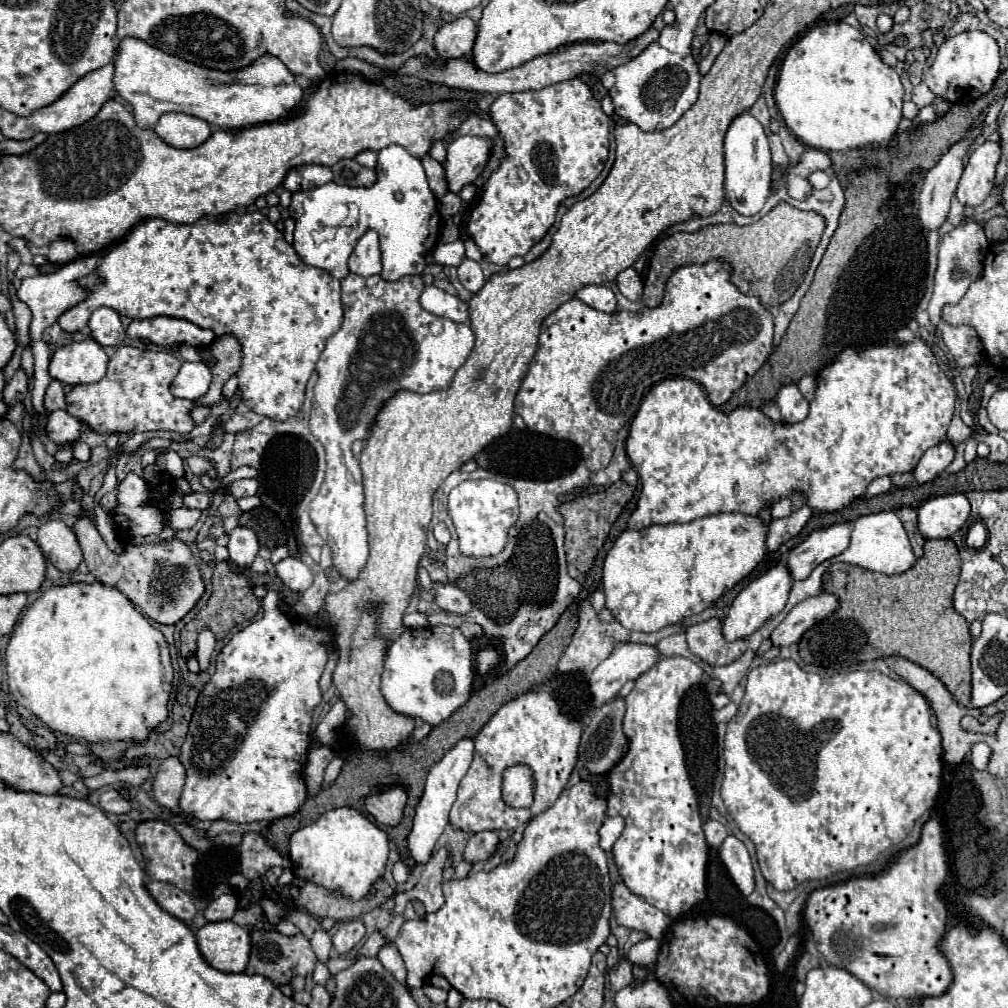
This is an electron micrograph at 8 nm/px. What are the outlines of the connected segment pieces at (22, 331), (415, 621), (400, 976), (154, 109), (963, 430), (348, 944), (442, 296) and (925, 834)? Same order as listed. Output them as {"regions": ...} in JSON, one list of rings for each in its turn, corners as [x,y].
{"regions":[[[[10,279],[10,301],[12,301],[12,307],[14,307],[14,317],[16,317],[16,333],[18,333],[20,345],[24,347],[24,345],[30,343],[28,333],[30,333],[32,313],[30,313],[28,305],[16,297],[16,287],[12,285],[12,279]]],[[[414,612],[404,615],[403,624],[405,628],[422,629],[424,625],[428,625],[428,621],[424,621],[423,613]]],[[[384,945],[378,953],[378,961],[384,965],[384,969],[388,969],[396,977],[396,981],[400,981],[406,987],[406,967],[402,955],[394,945]]],[[[126,37],[118,45],[114,67],[114,87],[132,105],[132,115],[140,129],[154,129],[160,115],[170,111],[204,119],[210,125],[238,129],[284,119],[302,101],[300,85],[288,67],[270,53],[238,71],[218,71],[168,55],[140,39]]],[[[958,415],[952,417],[950,421],[950,427],[948,427],[948,441],[952,447],[958,447],[960,443],[964,443],[972,433],[986,433],[984,427],[976,425],[976,427],[968,427],[962,423],[962,419]]],[[[348,921],[348,923],[342,923],[340,925],[340,929],[338,929],[338,933],[332,937],[332,943],[334,943],[334,949],[338,951],[338,953],[348,953],[348,951],[352,951],[360,941],[362,941],[362,937],[364,937],[364,925],[362,925],[362,921]]],[[[428,285],[422,291],[420,305],[438,317],[446,317],[446,319],[452,319],[456,323],[468,321],[468,305],[462,299],[458,299],[458,297],[446,293],[434,285]]],[[[928,819],[922,827],[920,841],[904,849],[888,869],[872,877],[852,877],[844,883],[816,889],[806,901],[804,919],[814,935],[816,949],[830,965],[846,969],[882,997],[934,997],[942,995],[952,983],[950,963],[940,951],[940,939],[946,933],[946,905],[939,897],[939,890],[950,868],[943,832],[938,819]]]]}

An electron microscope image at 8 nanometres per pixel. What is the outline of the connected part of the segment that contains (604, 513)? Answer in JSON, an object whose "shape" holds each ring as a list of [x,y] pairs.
{"shape":[[[616,481],[606,491],[580,495],[574,501],[566,501],[558,507],[558,513],[564,517],[564,527],[566,527],[566,559],[568,559],[570,577],[574,577],[578,581],[584,579],[586,571],[594,563],[598,549],[604,545],[604,539],[608,537],[612,523],[622,513],[626,503],[632,499],[632,493],[634,493],[632,485],[628,485],[624,481]]]}

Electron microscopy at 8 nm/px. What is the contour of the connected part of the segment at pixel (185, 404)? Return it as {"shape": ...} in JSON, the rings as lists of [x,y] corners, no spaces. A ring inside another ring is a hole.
{"shape":[[[122,345],[110,357],[108,373],[102,381],[92,385],[76,385],[66,395],[66,411],[98,433],[124,433],[124,431],[176,431],[190,433],[194,421],[190,417],[192,403],[188,399],[172,397],[170,383],[180,369],[174,353],[136,349]]]}

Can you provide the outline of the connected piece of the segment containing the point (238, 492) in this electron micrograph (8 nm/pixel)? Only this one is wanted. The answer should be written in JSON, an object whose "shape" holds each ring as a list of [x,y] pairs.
{"shape":[[[238,479],[228,485],[228,493],[234,495],[236,499],[240,497],[250,497],[258,491],[258,479]]]}

